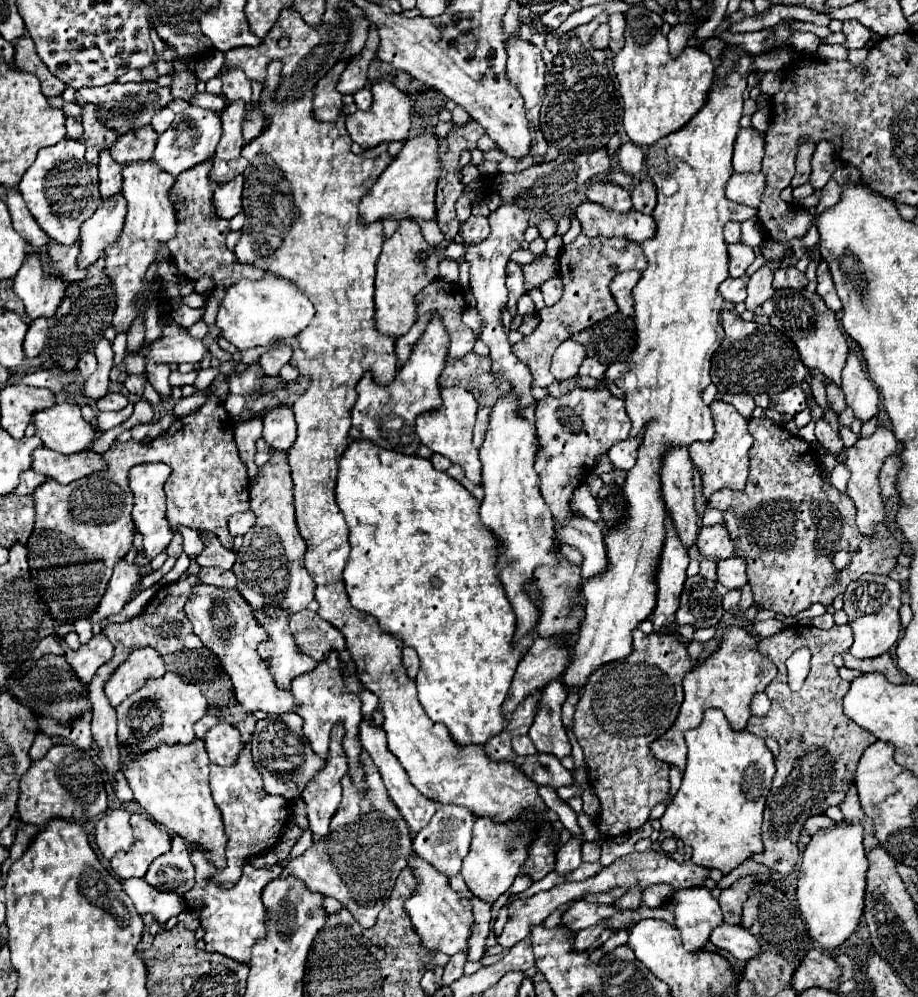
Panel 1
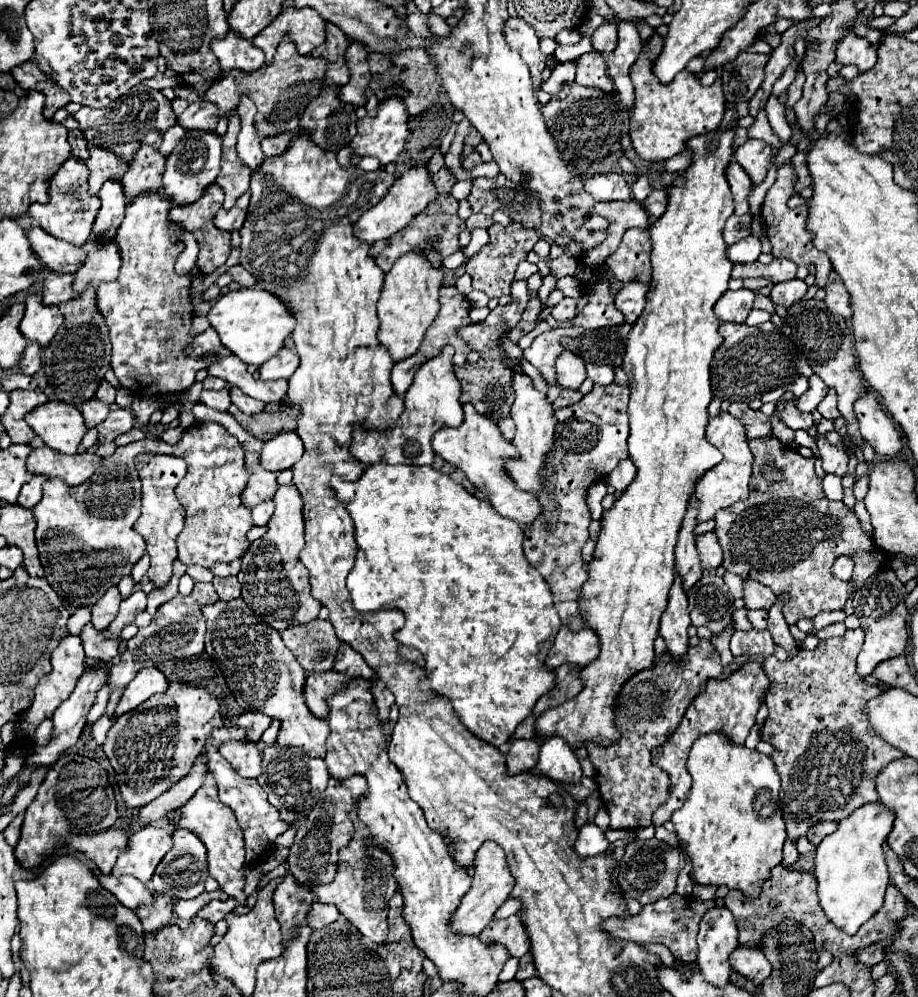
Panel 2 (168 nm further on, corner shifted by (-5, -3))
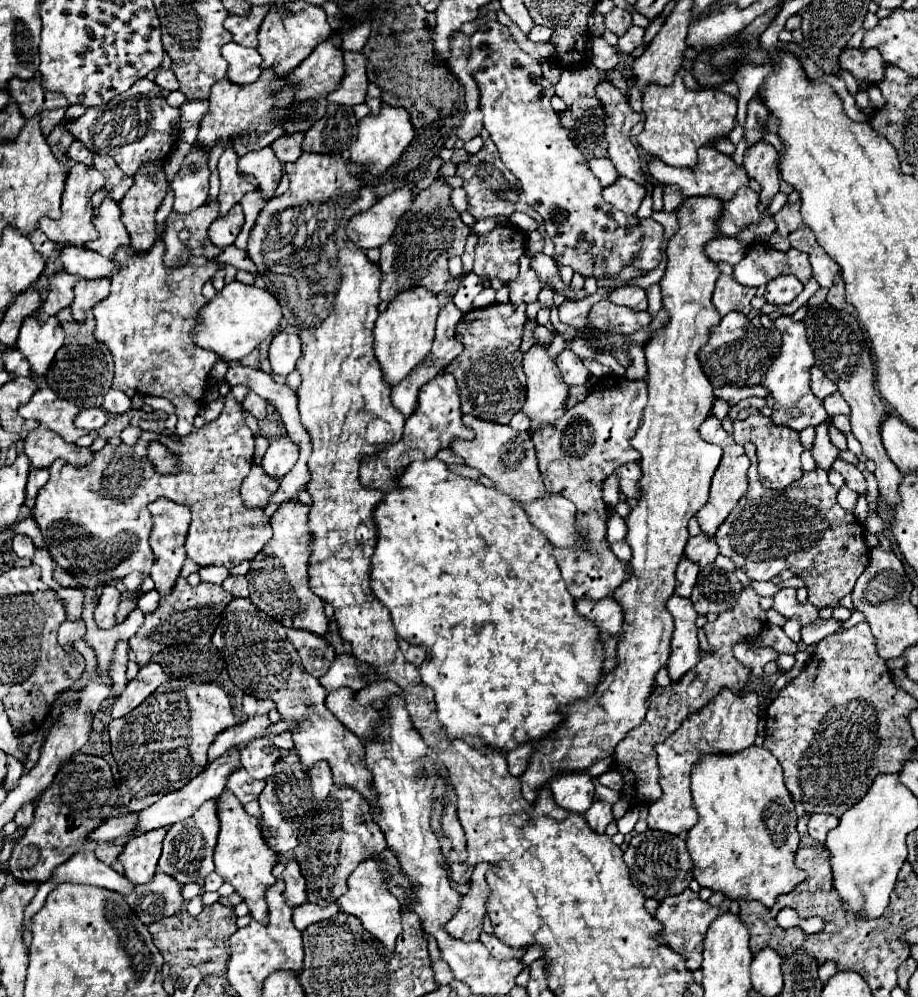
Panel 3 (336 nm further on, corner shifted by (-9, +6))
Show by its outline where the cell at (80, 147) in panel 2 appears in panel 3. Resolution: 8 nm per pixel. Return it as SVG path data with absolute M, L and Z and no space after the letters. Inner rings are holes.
M75 140L73 144L71 144L71 148L69 148L69 158L73 158L75 162L81 162L81 164L85 164L85 166L91 166L93 164L93 154L79 142L79 140Z

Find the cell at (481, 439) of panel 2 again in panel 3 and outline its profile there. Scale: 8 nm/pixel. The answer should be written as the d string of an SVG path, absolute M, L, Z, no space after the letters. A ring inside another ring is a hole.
M463 416L463 422L467 428L475 430L475 440L465 442L465 440L455 440L451 450L459 456L465 458L465 464L471 468L477 468L481 474L485 474L497 490L507 494L511 500L517 500L523 504L525 512L529 514L531 524L535 524L549 540L553 546L559 548L581 548L585 550L585 538L577 530L577 508L573 502L559 494L547 492L537 458L535 458L535 446L531 442L529 432L519 432L519 440L513 440L517 432L511 426L497 426L473 416Z

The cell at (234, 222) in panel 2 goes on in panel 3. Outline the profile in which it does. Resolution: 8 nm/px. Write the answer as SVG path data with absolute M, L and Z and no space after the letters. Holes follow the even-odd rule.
M235 204L235 208L231 208L231 212L223 218L217 218L211 228L209 228L209 240L217 246L217 248L225 248L231 246L237 238L237 234L243 228L243 210L241 204Z

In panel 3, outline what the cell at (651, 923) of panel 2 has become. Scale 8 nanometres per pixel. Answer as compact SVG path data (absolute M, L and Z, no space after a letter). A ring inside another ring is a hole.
M685 890L683 894L679 896L669 896L665 898L659 908L657 908L657 914L655 918L663 924L663 932L661 932L661 940L667 942L677 954L683 954L685 958L685 964L691 972L699 970L701 968L701 962L703 962L703 936L707 934L707 928L711 926L711 920L715 920L715 916L727 912L729 908L729 902L725 900L719 908L713 908L709 906L707 902L699 900L699 894L695 894L693 890Z

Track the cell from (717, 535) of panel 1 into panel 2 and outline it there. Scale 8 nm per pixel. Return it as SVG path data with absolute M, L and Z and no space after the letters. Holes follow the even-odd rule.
M713 531L703 533L697 537L697 549L701 557L701 567L703 569L717 569L723 563L723 549L719 545L719 539L715 537Z

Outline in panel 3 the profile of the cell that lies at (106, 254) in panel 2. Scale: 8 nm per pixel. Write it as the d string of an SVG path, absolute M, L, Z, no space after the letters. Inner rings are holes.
M109 278L99 280L79 280L75 286L75 298L71 302L71 314L81 324L85 312L109 296Z

